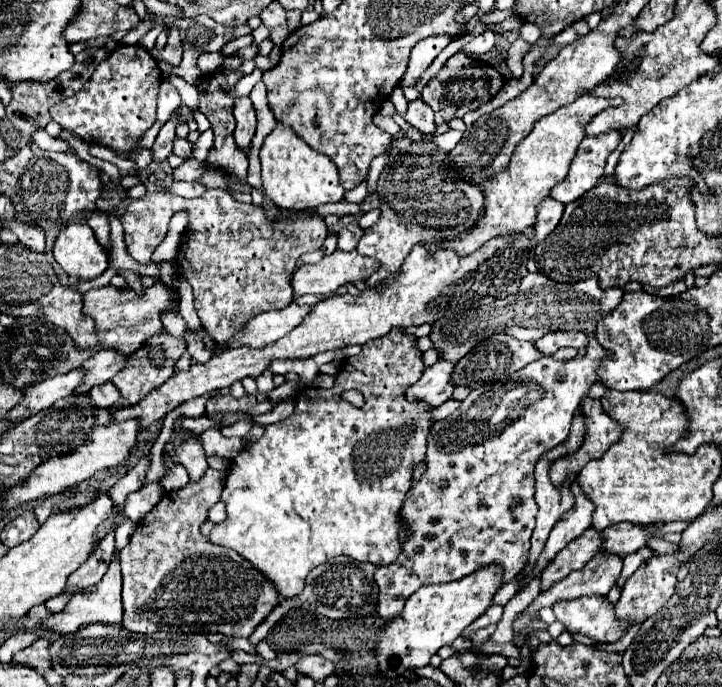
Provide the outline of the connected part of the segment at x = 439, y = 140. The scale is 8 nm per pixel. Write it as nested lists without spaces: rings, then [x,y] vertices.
[[[449,130],[444,134],[436,134],[432,138],[437,147],[450,151],[456,147],[459,141],[462,139],[463,133],[458,130]]]

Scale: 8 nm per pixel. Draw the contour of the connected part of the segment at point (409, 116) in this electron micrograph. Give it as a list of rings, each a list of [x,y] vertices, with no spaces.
[[[420,98],[408,102],[408,112],[404,116],[404,120],[418,128],[420,132],[426,134],[434,134],[436,132],[436,124],[434,124],[434,112],[428,108],[428,104],[424,104]]]

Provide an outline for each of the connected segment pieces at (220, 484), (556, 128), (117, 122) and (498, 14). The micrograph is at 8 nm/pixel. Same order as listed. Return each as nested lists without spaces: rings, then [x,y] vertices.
[[[208,468],[200,482],[186,484],[180,490],[166,492],[160,504],[142,518],[130,538],[130,542],[120,552],[122,568],[122,602],[124,602],[124,620],[122,626],[130,632],[158,632],[158,630],[184,630],[188,634],[208,634],[222,632],[226,636],[250,636],[260,622],[280,604],[276,586],[254,570],[254,566],[240,558],[230,548],[216,546],[200,532],[200,526],[208,520],[208,510],[220,501],[225,486],[226,474]]]
[[[594,94],[580,96],[568,106],[562,106],[560,110],[548,114],[536,126],[532,132],[516,146],[508,170],[488,178],[484,182],[484,218],[476,224],[474,232],[466,236],[464,240],[444,240],[442,248],[454,248],[458,254],[472,254],[482,244],[486,244],[490,238],[498,234],[508,232],[522,232],[532,228],[532,222],[536,222],[536,206],[550,196],[552,186],[560,184],[570,170],[570,162],[576,156],[576,148],[586,138],[586,124],[604,108],[608,106],[620,106],[620,98],[608,100]]]
[[[120,44],[104,62],[100,62],[92,78],[82,86],[82,90],[78,90],[78,94],[52,106],[50,116],[64,130],[72,130],[88,144],[100,144],[118,152],[126,152],[134,148],[142,134],[156,122],[160,82],[162,74],[158,62],[144,46]]]
[[[514,8],[507,10],[494,10],[493,12],[488,14],[480,14],[480,20],[482,20],[482,22],[488,22],[488,24],[500,23],[513,14],[515,14]]]

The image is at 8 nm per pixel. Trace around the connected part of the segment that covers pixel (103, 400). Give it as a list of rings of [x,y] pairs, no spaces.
[[[106,382],[106,384],[94,386],[90,390],[90,398],[92,398],[92,404],[98,408],[112,408],[120,400],[120,392],[112,382]]]

